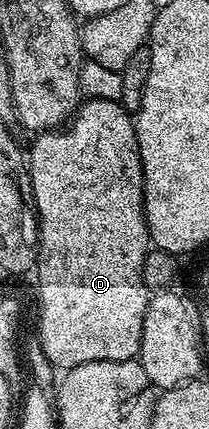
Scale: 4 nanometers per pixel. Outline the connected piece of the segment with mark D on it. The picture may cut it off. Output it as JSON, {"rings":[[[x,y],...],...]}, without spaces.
{"rings":[[[87,98],[78,107],[72,118],[61,129],[41,132],[38,139],[28,147],[28,189],[34,195],[34,209],[38,217],[38,287],[36,294],[40,304],[38,333],[41,335],[43,353],[47,361],[55,368],[69,369],[81,363],[92,361],[128,361],[137,359],[142,330],[144,329],[144,313],[148,309],[148,301],[152,294],[142,281],[142,266],[146,254],[152,249],[150,231],[146,227],[146,194],[142,191],[142,158],[138,152],[138,132],[131,112],[116,99]]]}

